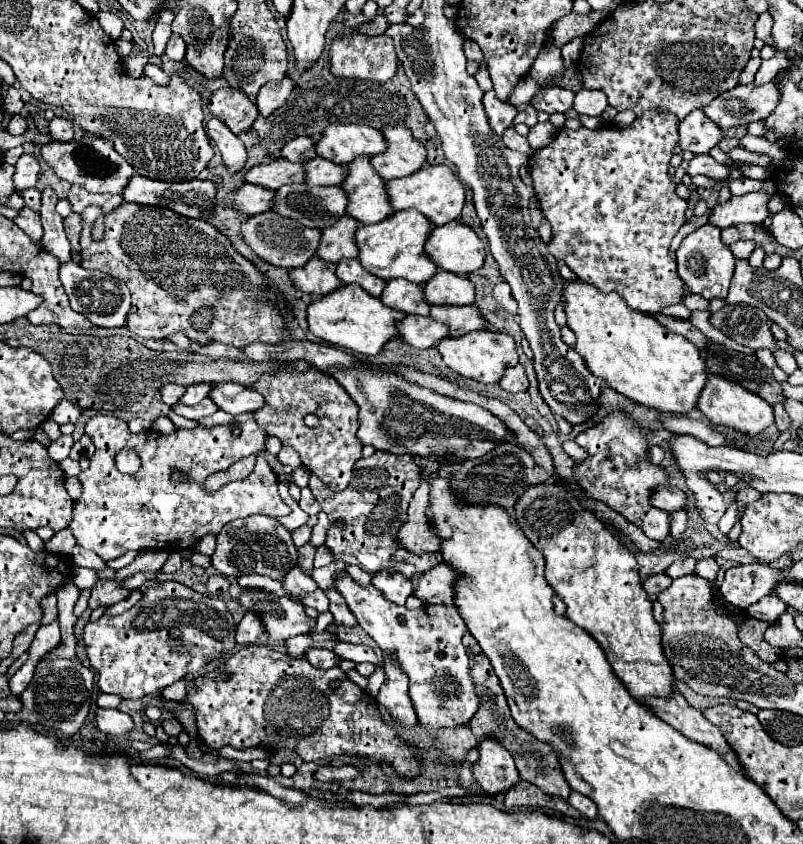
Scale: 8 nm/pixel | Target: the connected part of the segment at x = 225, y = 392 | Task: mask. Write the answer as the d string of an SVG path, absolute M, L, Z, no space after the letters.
M222 383L214 385L208 395L222 411L230 415L250 413L264 405L264 397L260 393L254 393L250 387L238 385L238 383Z

